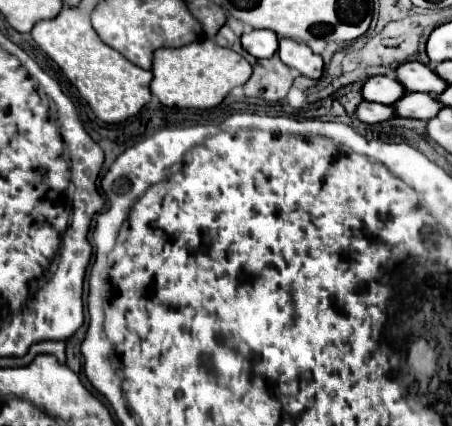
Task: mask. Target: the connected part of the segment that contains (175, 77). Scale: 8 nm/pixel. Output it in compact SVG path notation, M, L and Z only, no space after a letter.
M203 39L179 49L157 49L151 71L151 93L165 107L211 109L217 107L233 87L243 85L251 77L253 69L239 53L215 45L211 39Z

